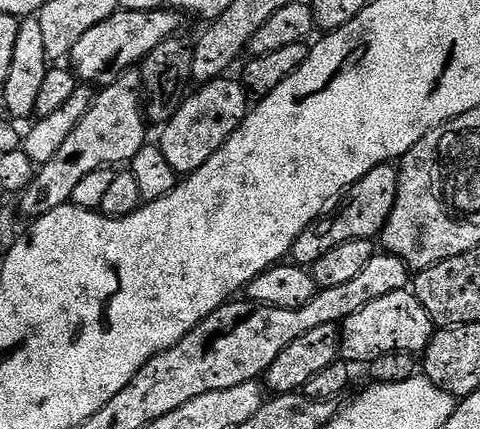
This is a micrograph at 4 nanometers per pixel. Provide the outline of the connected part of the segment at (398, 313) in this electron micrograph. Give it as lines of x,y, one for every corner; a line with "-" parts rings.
413,290
388,293
388,297
376,297
376,301
368,301
364,309
356,309
352,317
342,320
340,355
351,365
357,365
357,363
368,365
376,357
384,357
384,353
397,351
422,353
425,352
435,330
435,323
428,317
424,305
420,305

